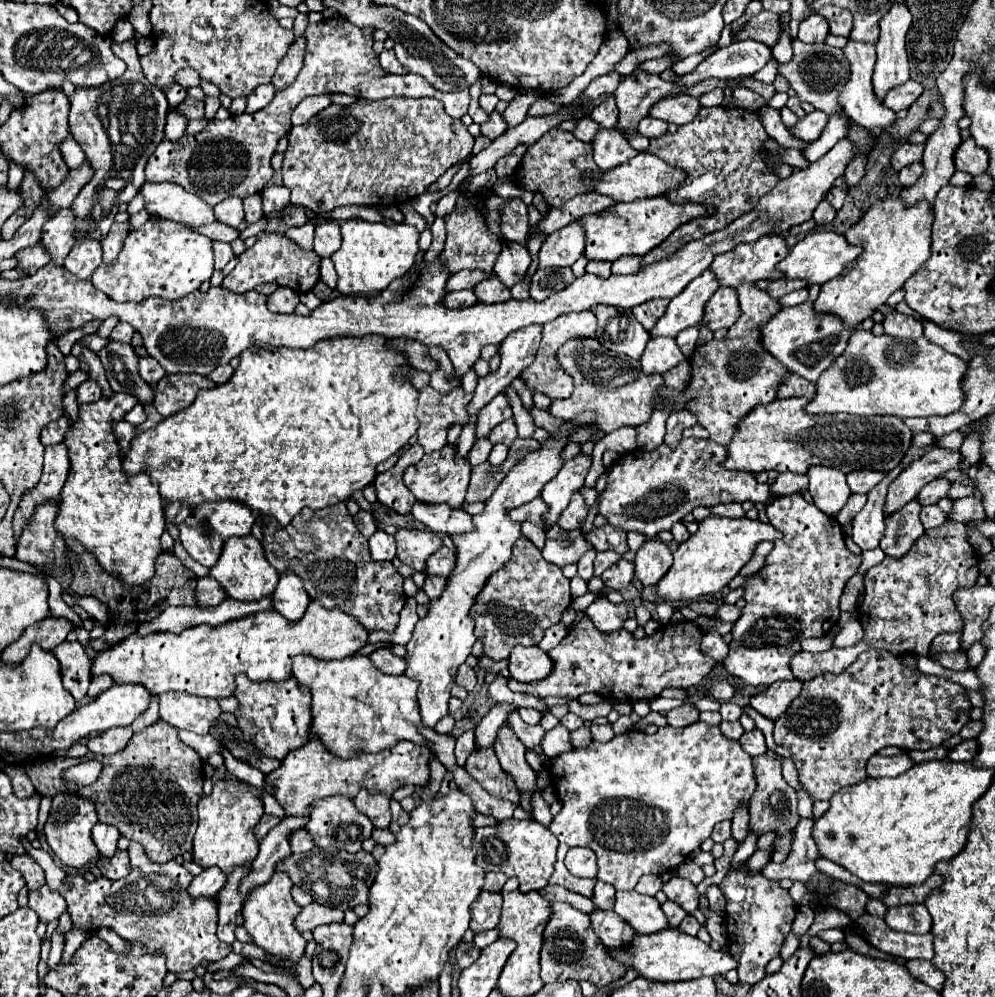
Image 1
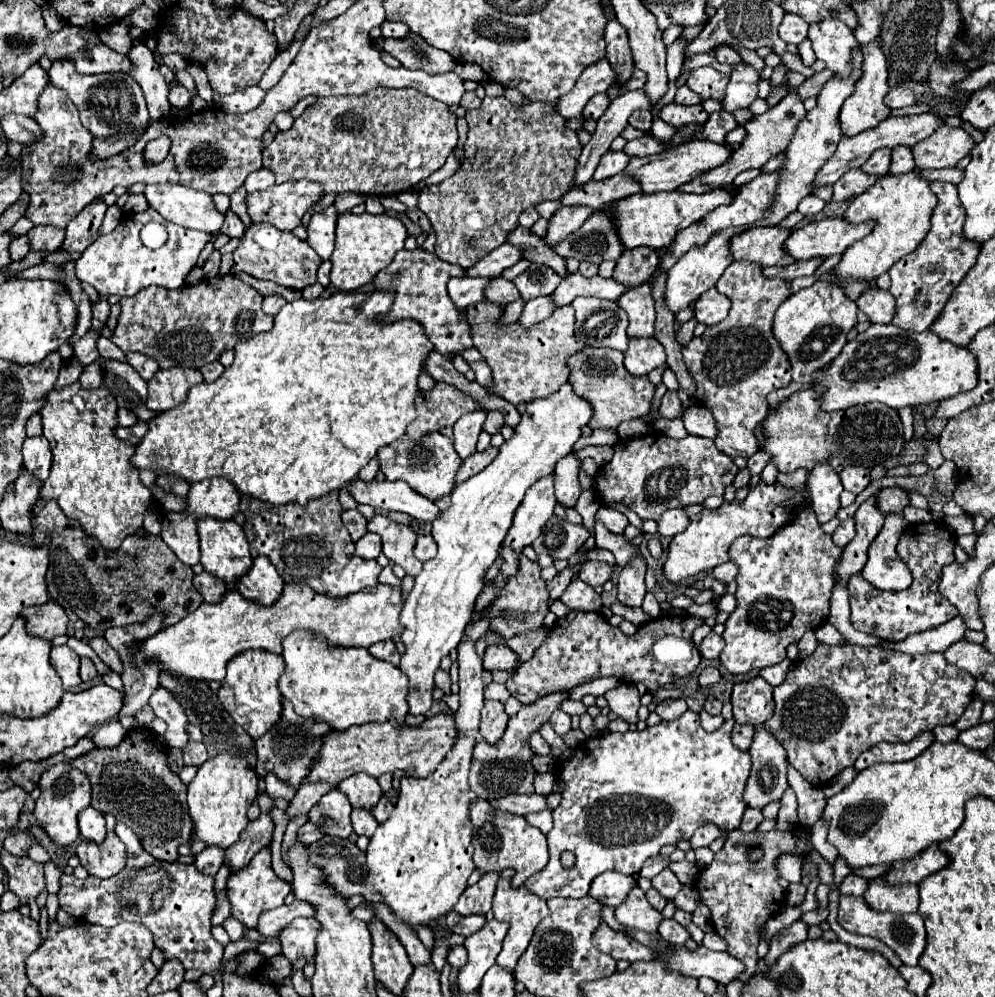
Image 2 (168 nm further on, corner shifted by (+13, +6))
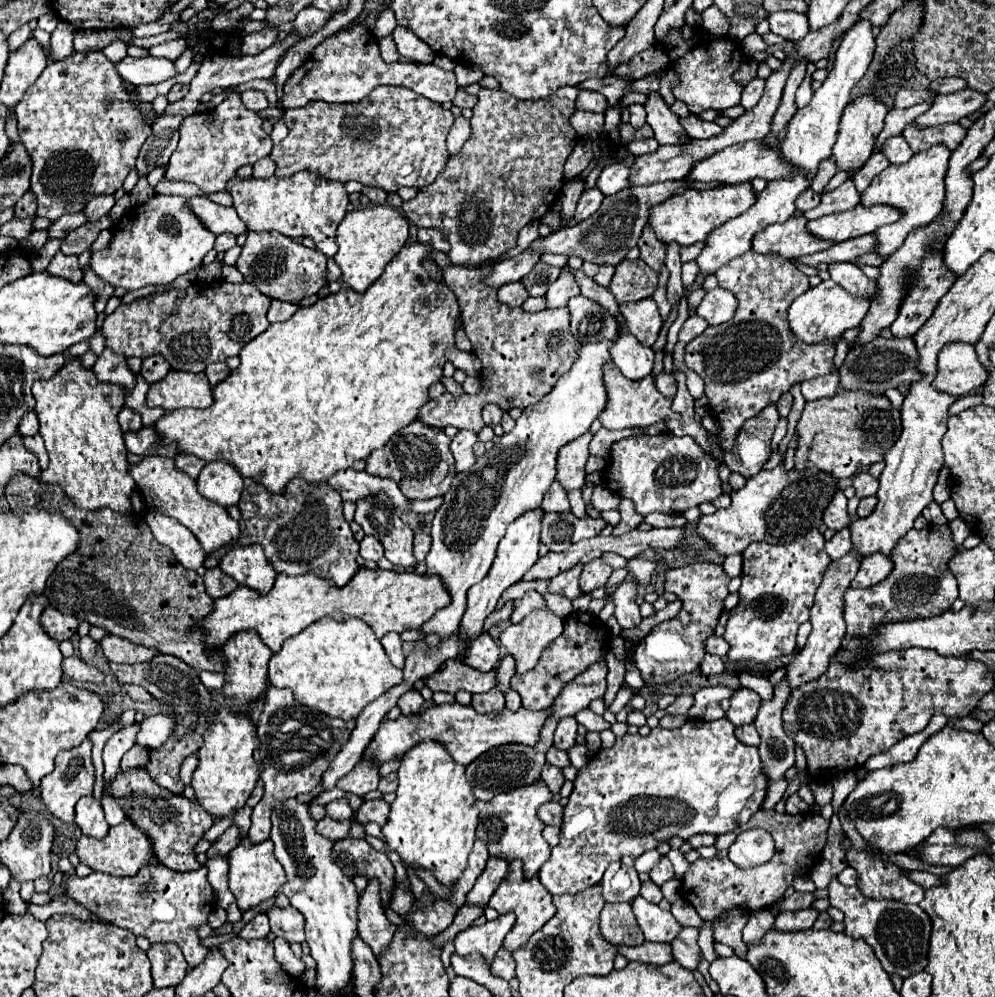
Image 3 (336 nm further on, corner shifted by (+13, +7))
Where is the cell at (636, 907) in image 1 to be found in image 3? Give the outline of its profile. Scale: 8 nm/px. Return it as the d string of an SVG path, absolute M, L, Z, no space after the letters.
M642 896L632 902L632 910L638 920L638 926L650 942L672 942L678 936L680 924L674 920L674 916L670 912L664 912L656 904L644 900Z

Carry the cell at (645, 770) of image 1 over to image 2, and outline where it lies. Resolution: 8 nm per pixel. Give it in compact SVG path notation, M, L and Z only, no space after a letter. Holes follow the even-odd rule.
M686 711L680 719L676 721L662 721L660 725L654 725L654 727L646 727L644 731L626 731L626 733L608 733L608 735L598 735L594 737L594 749L592 749L592 743L584 743L576 749L576 755L572 759L568 759L566 763L560 765L560 779L566 783L566 789L562 793L562 803L552 811L554 815L554 829L548 833L548 853L550 853L550 861L548 865L532 875L524 885L536 893L538 897L542 899L552 899L552 897L574 897L574 899L580 899L584 895L588 895L588 889L590 889L590 883L596 875L604 873L604 871L620 871L624 875L638 875L638 871L642 869L644 861L652 855L658 855L658 851L664 847L664 845L676 845L678 841L682 839L690 839L694 835L694 831L706 823L714 823L720 831L732 831L732 829L738 829L740 827L740 821L742 821L742 815L744 815L744 809L748 807L742 799L742 793L744 793L744 787L746 787L746 779L750 775L750 753L748 751L740 751L738 747L734 747L732 739L730 739L730 733L732 733L732 727L734 727L734 719L730 721L724 721L724 725L714 731L714 733L706 733L702 727L700 727L700 717L698 713L694 711ZM564 851L570 851L574 853L576 861L574 861L574 867L566 869L562 867L560 863L560 855Z

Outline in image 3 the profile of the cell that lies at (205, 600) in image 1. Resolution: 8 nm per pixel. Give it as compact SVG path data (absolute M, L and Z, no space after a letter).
M208 568L206 574L204 574L204 584L206 584L206 590L208 594L216 600L216 598L222 598L222 596L228 596L238 584L236 580L232 580L228 574L220 572L220 568Z

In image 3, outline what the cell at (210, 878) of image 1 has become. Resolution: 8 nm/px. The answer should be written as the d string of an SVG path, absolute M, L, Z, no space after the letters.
M232 824L216 842L212 842L212 846L208 848L206 856L208 858L214 858L214 856L228 856L230 850L234 850L236 846L240 844L240 832L238 832L238 826Z

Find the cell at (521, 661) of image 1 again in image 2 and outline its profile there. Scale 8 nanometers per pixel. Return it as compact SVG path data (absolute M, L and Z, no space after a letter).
M488 645L482 661L486 671L512 669L512 665L516 665L516 655L506 645Z

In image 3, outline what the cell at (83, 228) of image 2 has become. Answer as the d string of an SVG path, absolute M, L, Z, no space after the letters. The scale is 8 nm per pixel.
M96 196L94 200L90 200L84 208L84 214L86 214L86 220L90 222L96 222L100 220L102 216L106 216L110 212L110 208L114 206L114 198L112 196Z

